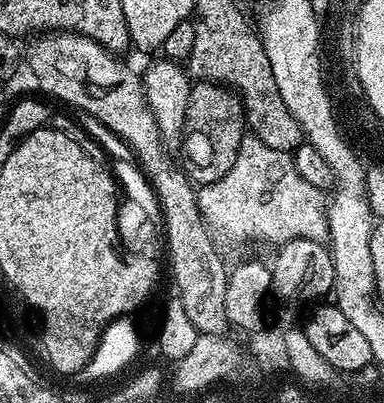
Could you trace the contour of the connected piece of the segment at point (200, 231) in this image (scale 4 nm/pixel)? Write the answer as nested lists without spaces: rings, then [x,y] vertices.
[[[61,31],[59,33],[44,33],[32,43],[32,48],[26,51],[26,67],[36,74],[40,87],[45,91],[45,96],[53,95],[72,107],[78,107],[81,112],[92,114],[110,128],[120,139],[123,139],[131,147],[131,154],[138,160],[139,166],[152,185],[156,202],[159,204],[159,214],[162,216],[162,239],[168,242],[168,263],[172,266],[172,279],[176,282],[178,297],[182,301],[182,307],[186,309],[186,317],[194,321],[197,332],[216,333],[220,326],[228,323],[226,317],[226,285],[228,284],[229,268],[224,267],[216,247],[212,244],[213,232],[204,218],[200,209],[197,188],[188,178],[187,170],[175,167],[164,156],[165,144],[162,142],[158,127],[153,120],[148,99],[144,96],[144,85],[139,74],[131,75],[124,71],[120,63],[116,63],[117,56],[107,51],[102,45],[98,45],[93,39],[78,35],[75,32]]]

